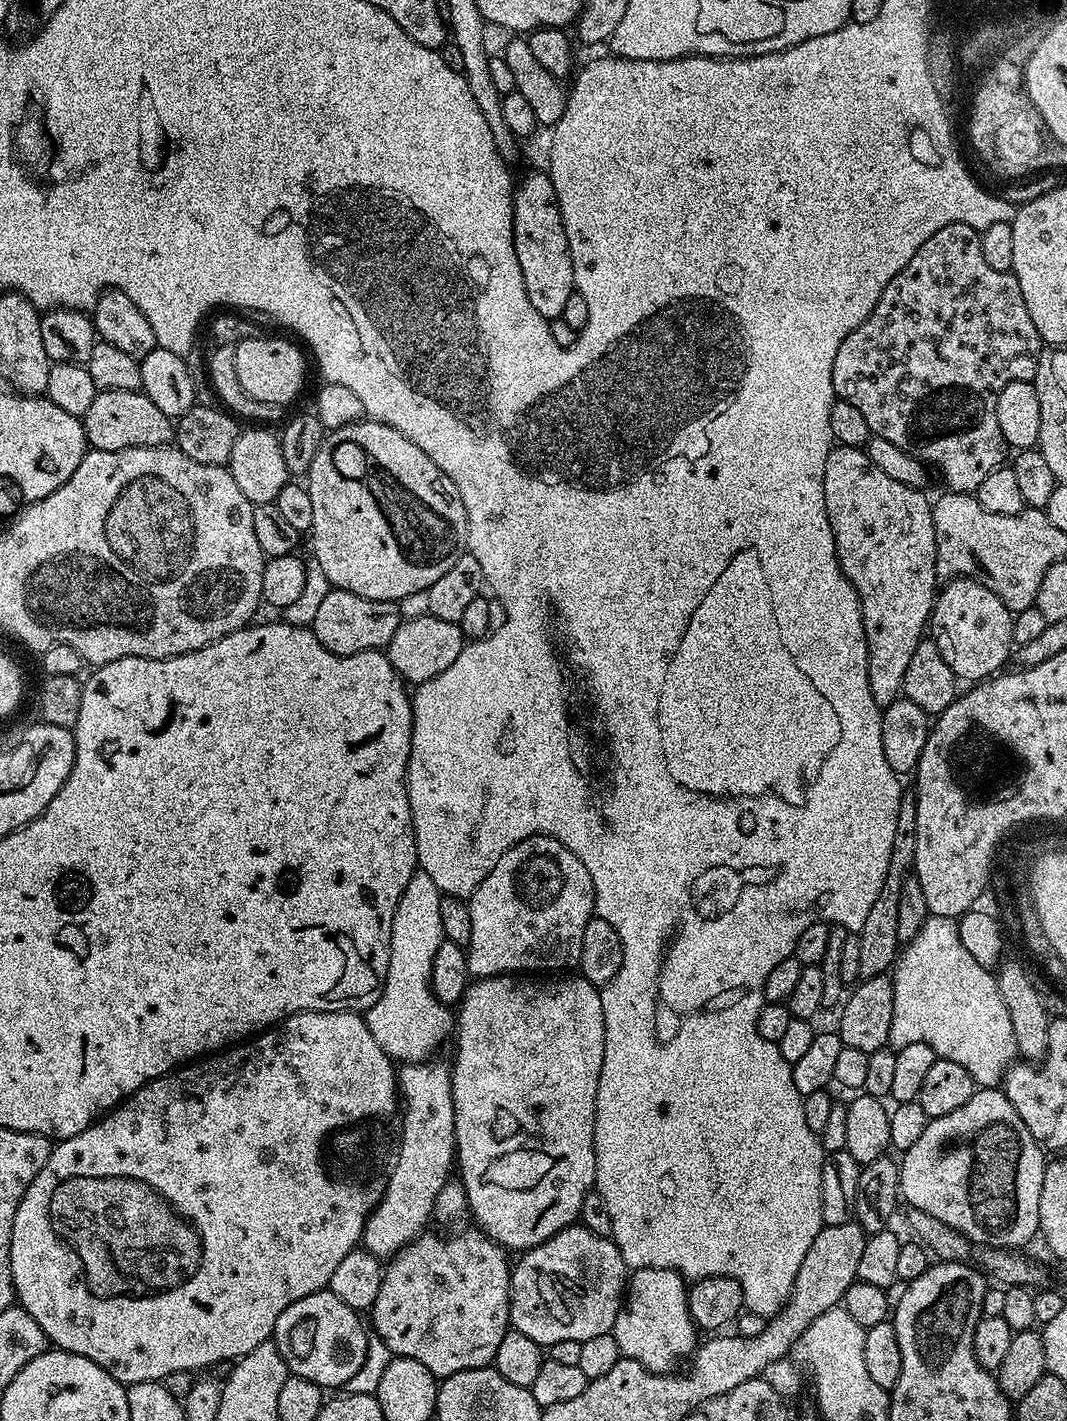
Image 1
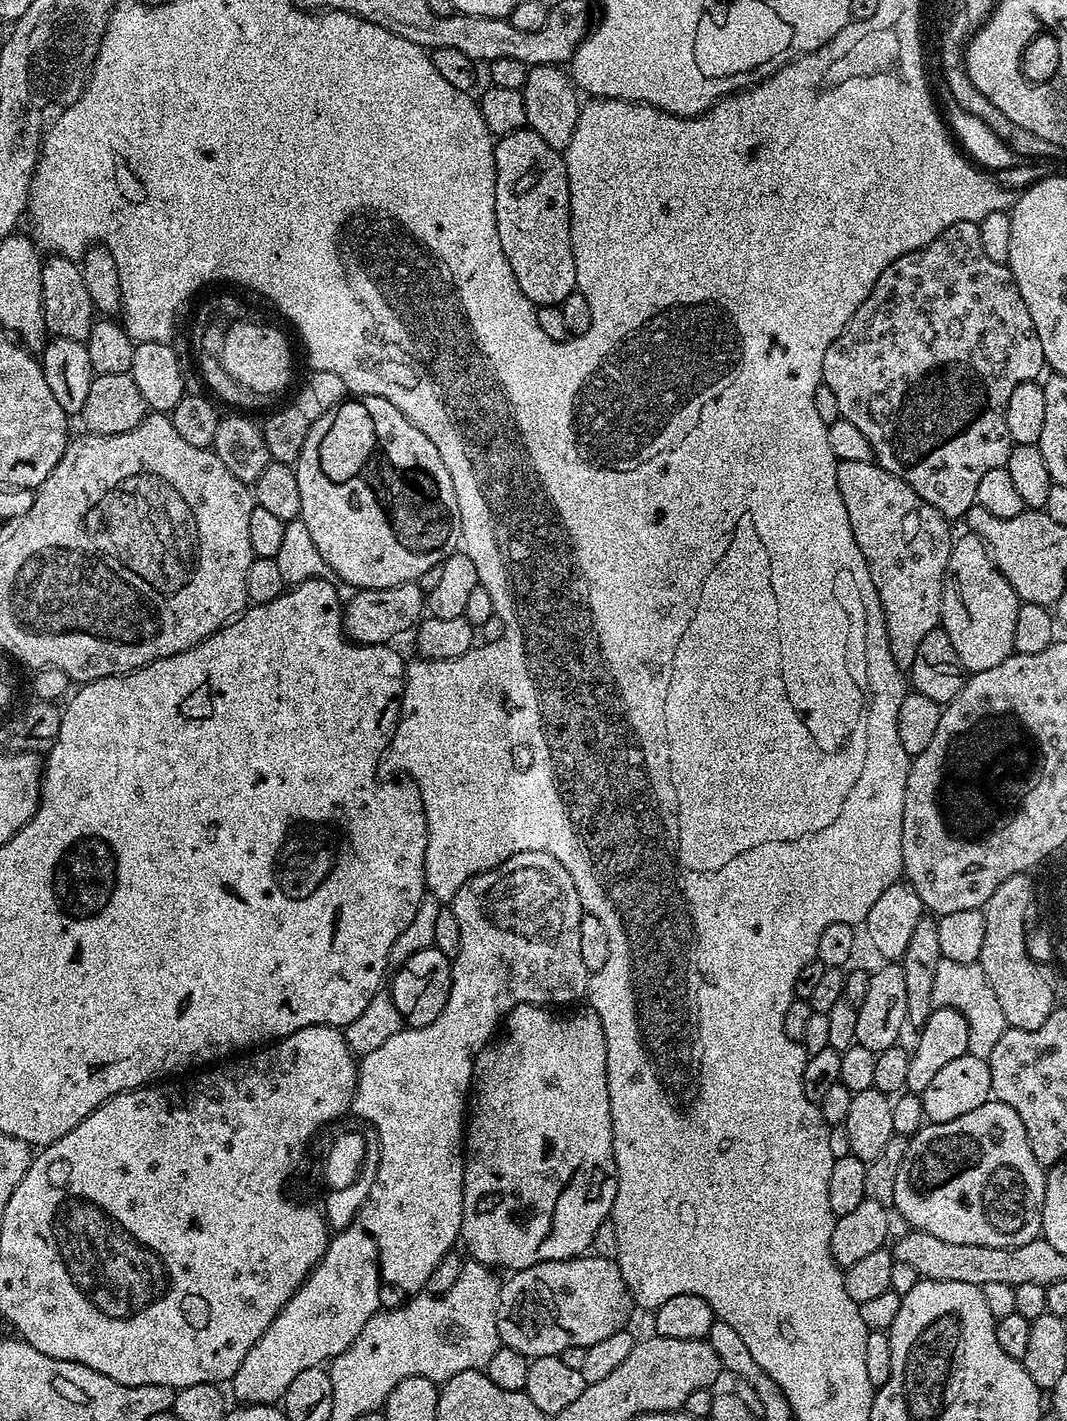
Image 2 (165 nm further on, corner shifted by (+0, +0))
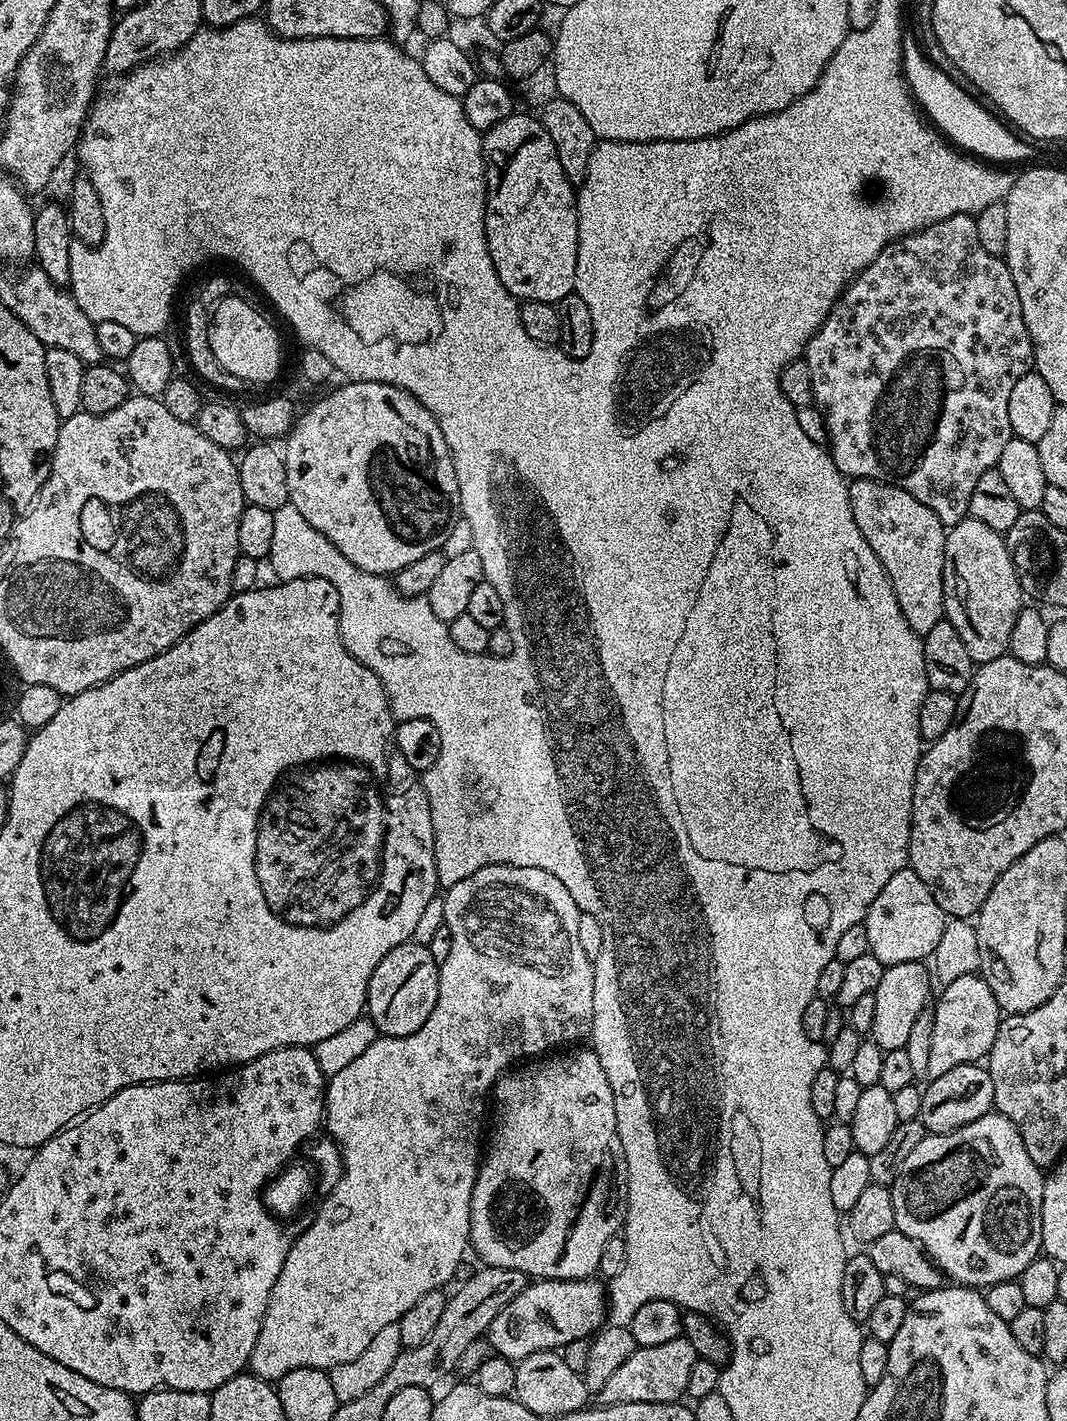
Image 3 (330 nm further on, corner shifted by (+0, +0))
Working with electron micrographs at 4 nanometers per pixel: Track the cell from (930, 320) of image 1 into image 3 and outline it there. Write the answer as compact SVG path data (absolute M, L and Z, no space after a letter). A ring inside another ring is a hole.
M954 214L954 218L934 222L934 226L903 236L885 246L882 254L878 254L878 258L874 258L870 266L855 273L851 283L841 291L836 305L828 311L813 336L808 338L803 359L808 361L810 382L814 382L815 407L824 415L828 431L827 447L831 451L834 466L838 466L845 478L880 480L883 484L893 484L914 494L914 498L918 498L922 506L930 506L930 510L938 514L945 526L956 524L968 516L970 494L974 494L978 478L982 478L986 470L995 468L998 458L1002 458L1002 449L1013 438L1010 426L1010 390L1014 390L1014 382L1018 382L1018 378L1034 368L1032 339L1022 318L1018 286L1014 286L1014 278L1007 263L983 248L978 238L976 217L966 214Z

